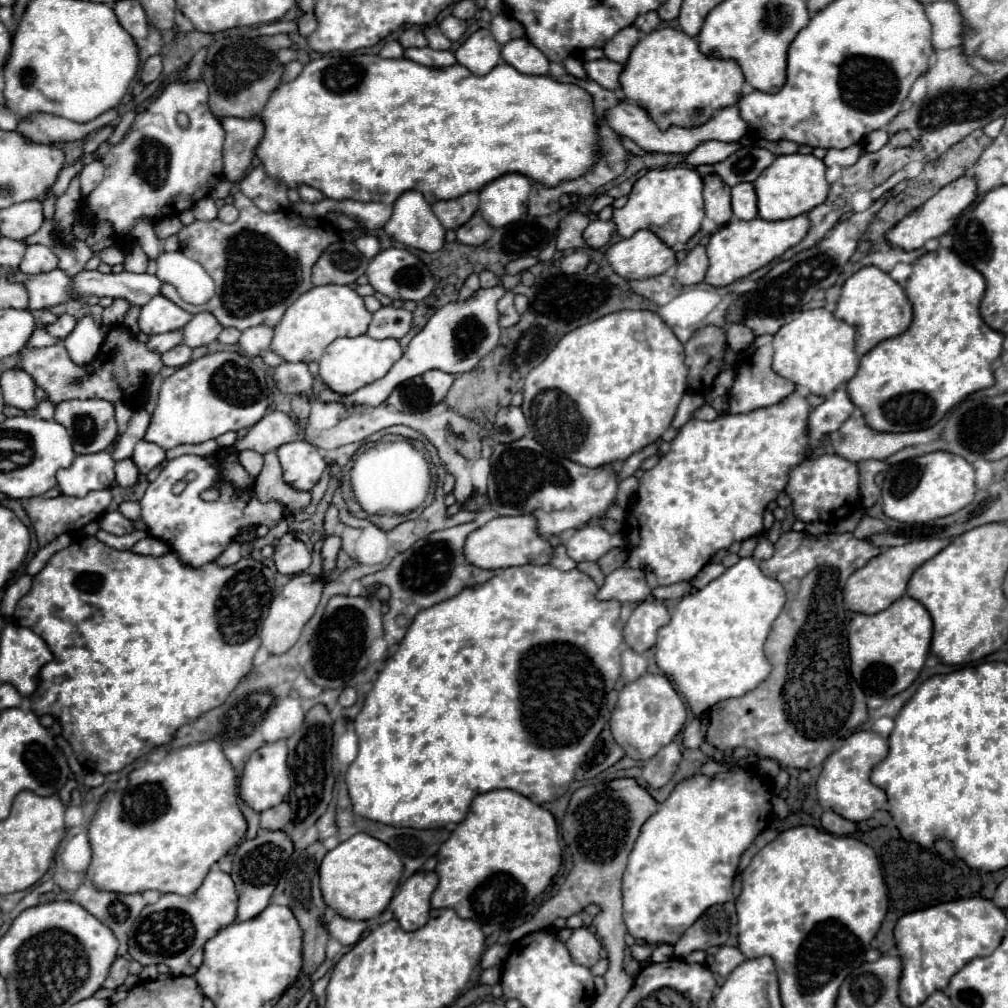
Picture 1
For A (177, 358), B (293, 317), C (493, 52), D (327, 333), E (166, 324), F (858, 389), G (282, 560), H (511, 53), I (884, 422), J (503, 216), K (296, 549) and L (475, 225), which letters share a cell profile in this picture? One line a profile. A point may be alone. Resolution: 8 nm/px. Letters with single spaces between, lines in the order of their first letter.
A
B D
C
E
F I
G K
H
J
L

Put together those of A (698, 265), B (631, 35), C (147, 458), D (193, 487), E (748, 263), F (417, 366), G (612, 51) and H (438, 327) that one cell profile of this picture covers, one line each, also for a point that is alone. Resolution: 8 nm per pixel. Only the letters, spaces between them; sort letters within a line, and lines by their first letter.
A
B G
C
D
E
F H

